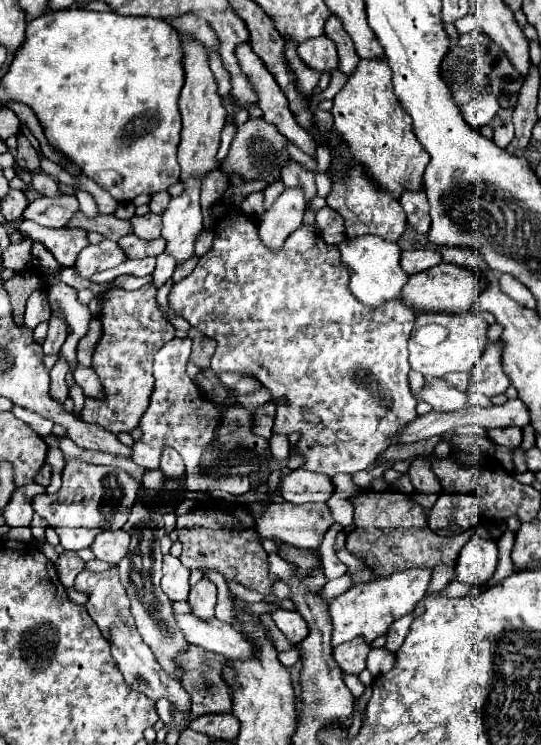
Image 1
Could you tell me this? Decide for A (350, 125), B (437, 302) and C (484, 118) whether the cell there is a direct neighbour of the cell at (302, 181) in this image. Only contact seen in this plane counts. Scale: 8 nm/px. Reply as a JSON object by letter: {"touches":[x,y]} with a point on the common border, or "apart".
{"A":"apart","B":"apart","C":"apart"}

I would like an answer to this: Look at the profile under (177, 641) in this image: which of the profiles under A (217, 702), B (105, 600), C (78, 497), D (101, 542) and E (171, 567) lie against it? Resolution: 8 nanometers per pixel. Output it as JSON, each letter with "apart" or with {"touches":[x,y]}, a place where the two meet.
{"A":{"touches":[180,665]},"B":{"touches":[140,633]},"C":{"touches":[129,512]},"D":{"touches":[128,545]},"E":{"touches":[160,581]}}

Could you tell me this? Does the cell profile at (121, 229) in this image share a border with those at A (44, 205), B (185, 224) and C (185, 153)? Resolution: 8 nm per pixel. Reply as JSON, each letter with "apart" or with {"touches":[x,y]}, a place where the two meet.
{"A":{"touches":[71,218]},"B":"apart","C":"apart"}

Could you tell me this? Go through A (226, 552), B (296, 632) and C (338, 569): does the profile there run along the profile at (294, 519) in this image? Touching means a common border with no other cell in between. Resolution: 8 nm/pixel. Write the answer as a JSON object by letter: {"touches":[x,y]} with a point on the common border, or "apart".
{"A":{"touches":[258,532]},"B":"apart","C":{"touches":[324,535]}}

